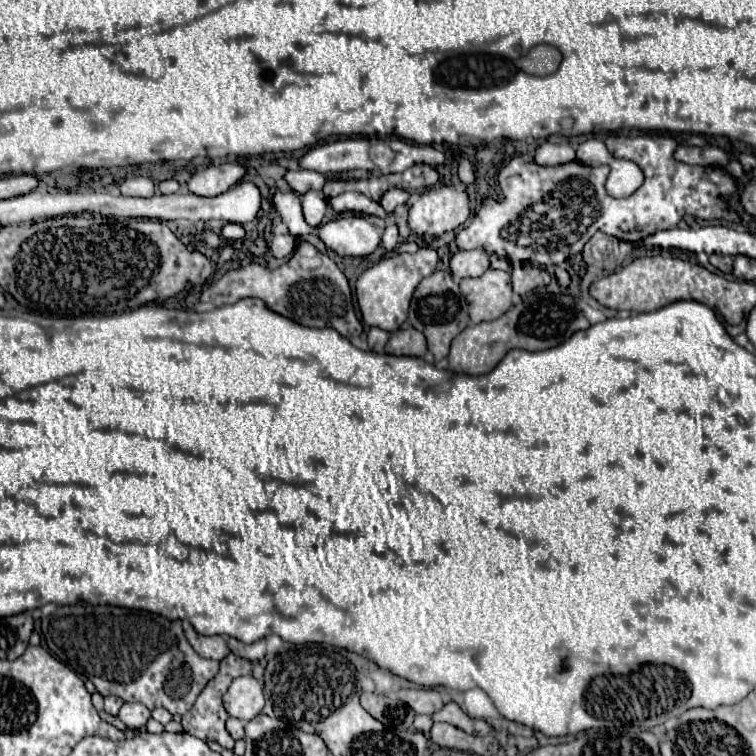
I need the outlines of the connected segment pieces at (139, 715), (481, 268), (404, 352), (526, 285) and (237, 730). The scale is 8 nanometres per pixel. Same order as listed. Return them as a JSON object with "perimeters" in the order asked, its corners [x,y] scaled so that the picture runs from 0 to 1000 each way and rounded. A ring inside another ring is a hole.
{"perimeters":[[[[164,931],[156,942],[156,950],[169,963],[190,963],[198,952],[198,939],[190,931]]],[[[638,328],[630,331],[608,331],[595,341],[595,360],[601,368],[616,368],[616,365],[635,365],[648,354],[646,336]]],[[[548,434],[540,437],[526,437],[519,439],[511,466],[519,471],[548,471],[548,474],[561,474],[566,460],[563,460],[563,447]]],[[[690,344],[677,347],[677,378],[683,389],[693,392],[701,384],[722,376],[725,376],[725,368],[717,354],[709,354],[704,347],[690,347]]],[[[302,950],[302,952],[299,952],[299,966],[302,966],[302,971],[304,971],[310,979],[323,976],[323,955],[315,952],[315,950]]]]}

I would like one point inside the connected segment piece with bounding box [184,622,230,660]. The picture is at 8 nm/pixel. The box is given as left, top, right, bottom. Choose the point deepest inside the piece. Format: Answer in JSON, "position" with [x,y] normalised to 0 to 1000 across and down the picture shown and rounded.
{"position":[283,856]}

